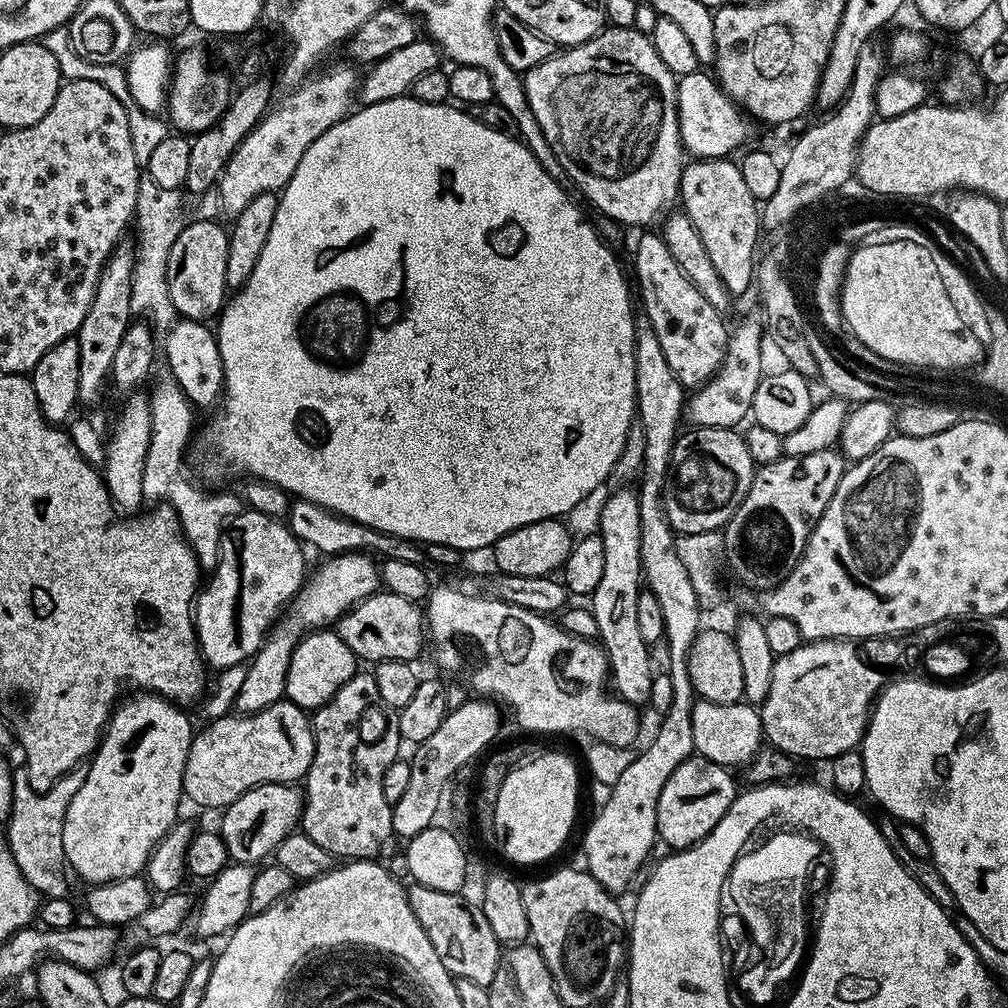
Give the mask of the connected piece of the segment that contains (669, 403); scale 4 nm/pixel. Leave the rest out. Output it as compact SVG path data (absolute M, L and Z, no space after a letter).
M642 306L637 307L633 311L633 316L635 318L635 388L636 388L636 404L637 404L637 415L638 415L638 422L642 426L646 438L646 448L644 450L644 458L642 462L642 471L640 474L640 483L642 482L641 486L638 486L638 498L639 498L639 508L640 508L640 524L641 524L641 560L642 560L642 570L643 570L643 577L646 581L647 589L654 594L656 598L658 598L659 606L662 608L663 614L663 622L664 622L664 630L665 630L665 641L666 645L669 650L669 658L670 664L669 668L666 671L667 675L671 678L671 684L674 686L674 698L670 702L670 706L665 710L662 714L662 719L664 720L660 724L660 729L656 732L656 737L653 738L652 741L649 742L648 745L643 745L641 754L638 758L635 758L634 762L630 764L623 771L621 775L619 775L618 782L614 782L614 784L610 787L610 791L607 793L608 801L605 802L604 805L600 808L600 813L597 814L596 817L593 818L592 821L588 824L588 829L584 832L584 860L583 863L586 865L586 871L590 873L595 880L601 884L604 889L613 894L624 894L628 891L628 884L632 880L635 879L638 872L645 867L646 861L652 855L652 847L655 845L656 840L658 839L656 835L656 811L658 810L658 798L662 794L662 786L666 786L666 782L670 778L670 774L674 774L674 770L680 763L684 760L687 760L689 756L693 755L694 752L694 726L692 725L692 706L694 701L697 699L696 692L692 689L692 683L689 680L688 676L688 654L690 650L690 646L693 645L693 642L696 640L696 636L701 629L702 623L700 624L700 616L702 616L702 609L697 602L697 596L694 592L694 588L692 587L692 582L690 582L690 576L688 576L686 572L686 568L680 562L680 558L677 556L677 552L673 548L673 539L674 533L672 528L669 526L668 519L665 517L664 514L664 503L663 503L663 492L665 486L665 479L668 476L669 470L669 460L672 457L672 450L675 444L675 439L679 433L678 424L681 422L684 416L684 409L686 406L686 390L679 379L676 378L676 375L673 374L673 371L670 370L669 363L666 362L666 356L662 352L661 343L658 342L657 335L654 334L653 324L650 322L649 315L646 314L644 308Z

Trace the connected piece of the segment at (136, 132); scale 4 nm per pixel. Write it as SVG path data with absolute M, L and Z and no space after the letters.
M66 26L51 31L43 38L42 42L54 54L55 60L59 64L61 77L64 80L98 82L106 90L110 90L110 94L114 95L114 98L118 98L122 102L127 110L127 121L130 125L130 136L134 147L135 160L140 167L146 168L149 164L151 153L162 142L162 139L170 134L170 130L161 117L141 109L133 100L125 67L119 63L94 63L84 59L84 57L80 57L70 45L70 30Z

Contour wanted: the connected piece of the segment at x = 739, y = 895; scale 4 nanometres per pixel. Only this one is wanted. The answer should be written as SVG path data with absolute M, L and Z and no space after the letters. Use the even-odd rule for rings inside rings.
M780 830L769 840L760 845L749 847L736 860L726 885L727 899L732 899L736 906L734 912L744 920L747 939L752 939L752 953L749 954L748 968L740 972L740 988L748 996L776 996L780 987L792 976L792 971L801 967L806 956L806 945L810 940L808 912L804 909L804 895L808 892L808 871L812 863L822 856L822 845L819 840L799 830Z

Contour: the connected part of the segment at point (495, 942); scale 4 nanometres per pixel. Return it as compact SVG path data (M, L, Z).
M415 882L409 883L406 891L410 902L410 910L414 910L414 918L418 918L422 930L426 930L426 938L430 938L430 946L434 946L434 954L438 954L445 973L456 980L478 982L478 986L488 989L494 982L494 974L500 965L502 945L498 938L494 938L494 930L490 930L490 922L486 922L484 911L478 906L472 905L471 908L463 900L463 895L455 892L434 890L430 886L422 886Z

